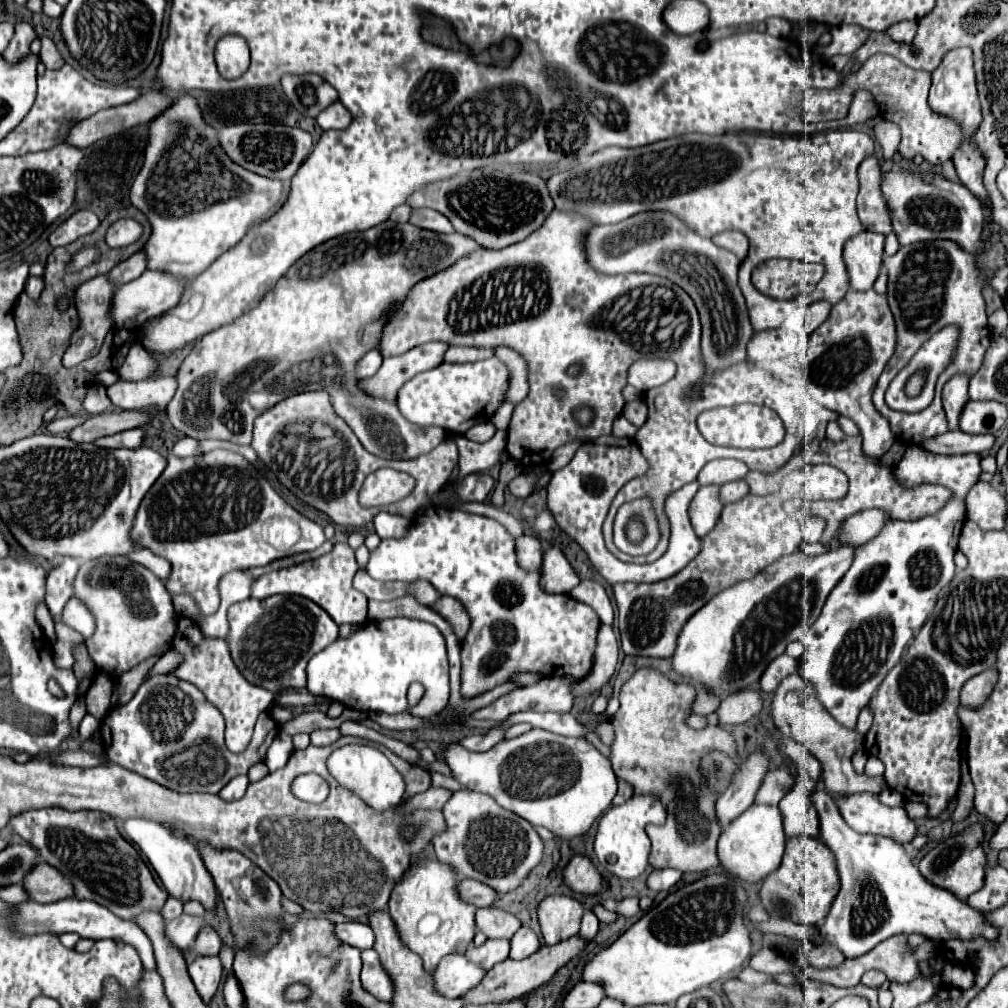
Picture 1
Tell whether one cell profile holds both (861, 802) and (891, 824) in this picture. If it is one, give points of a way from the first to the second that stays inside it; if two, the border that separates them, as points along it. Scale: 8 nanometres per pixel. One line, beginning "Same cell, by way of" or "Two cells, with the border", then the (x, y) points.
Same cell, by way of (874, 816)

